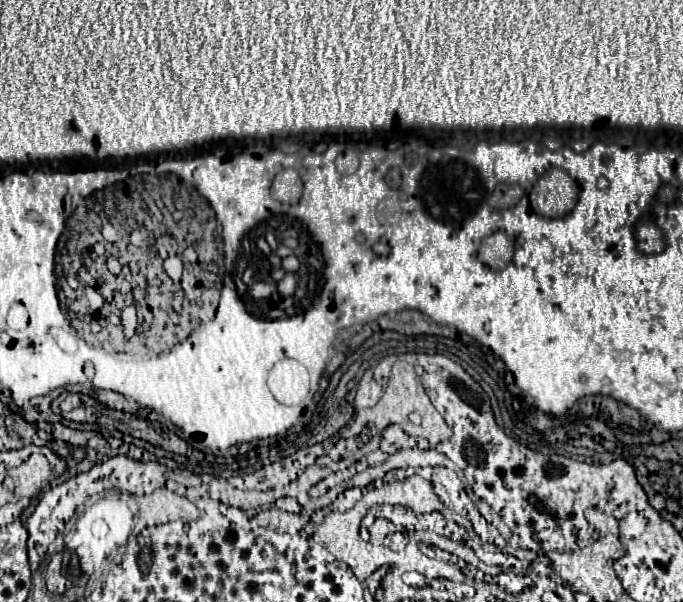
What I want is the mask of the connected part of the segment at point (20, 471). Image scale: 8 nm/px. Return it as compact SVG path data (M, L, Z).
M31 455L25 463L11 469L9 475L15 481L15 493L19 497L37 497L51 477L51 467L43 455Z

